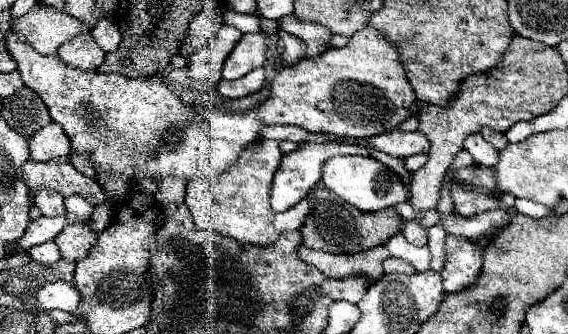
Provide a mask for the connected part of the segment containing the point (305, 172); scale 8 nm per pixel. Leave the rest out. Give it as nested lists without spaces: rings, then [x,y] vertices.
[[[304,143],[300,145],[300,149],[296,149],[294,153],[284,155],[276,175],[274,175],[274,185],[272,185],[272,195],[270,195],[270,205],[274,213],[282,213],[290,207],[294,207],[298,201],[302,201],[310,189],[320,181],[320,167],[326,159],[334,157],[334,155],[366,155],[366,147],[354,147],[354,145],[314,145],[314,143]]]

